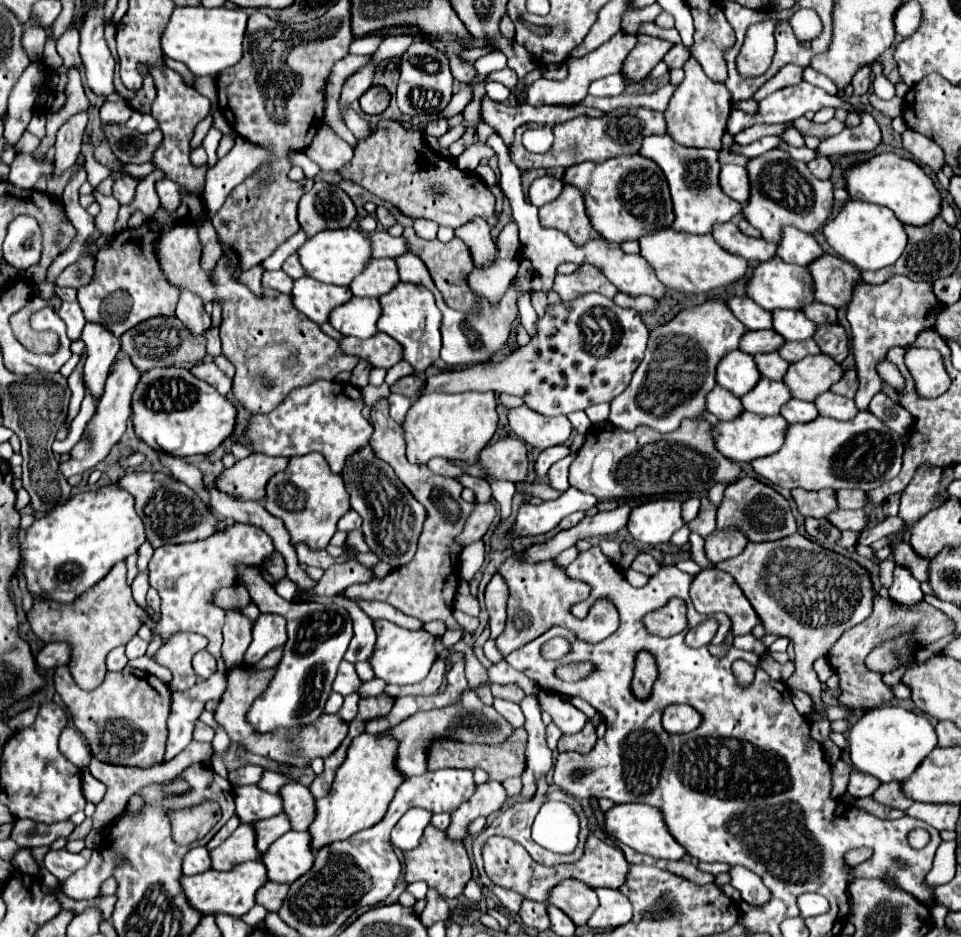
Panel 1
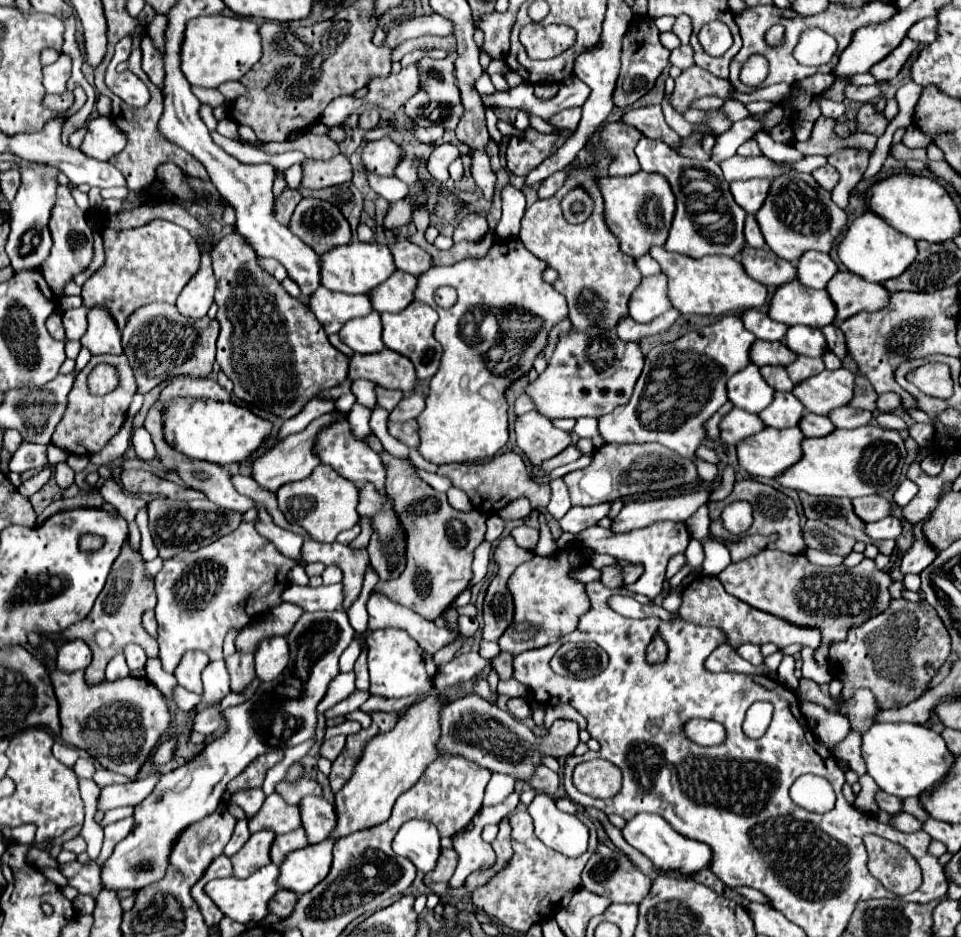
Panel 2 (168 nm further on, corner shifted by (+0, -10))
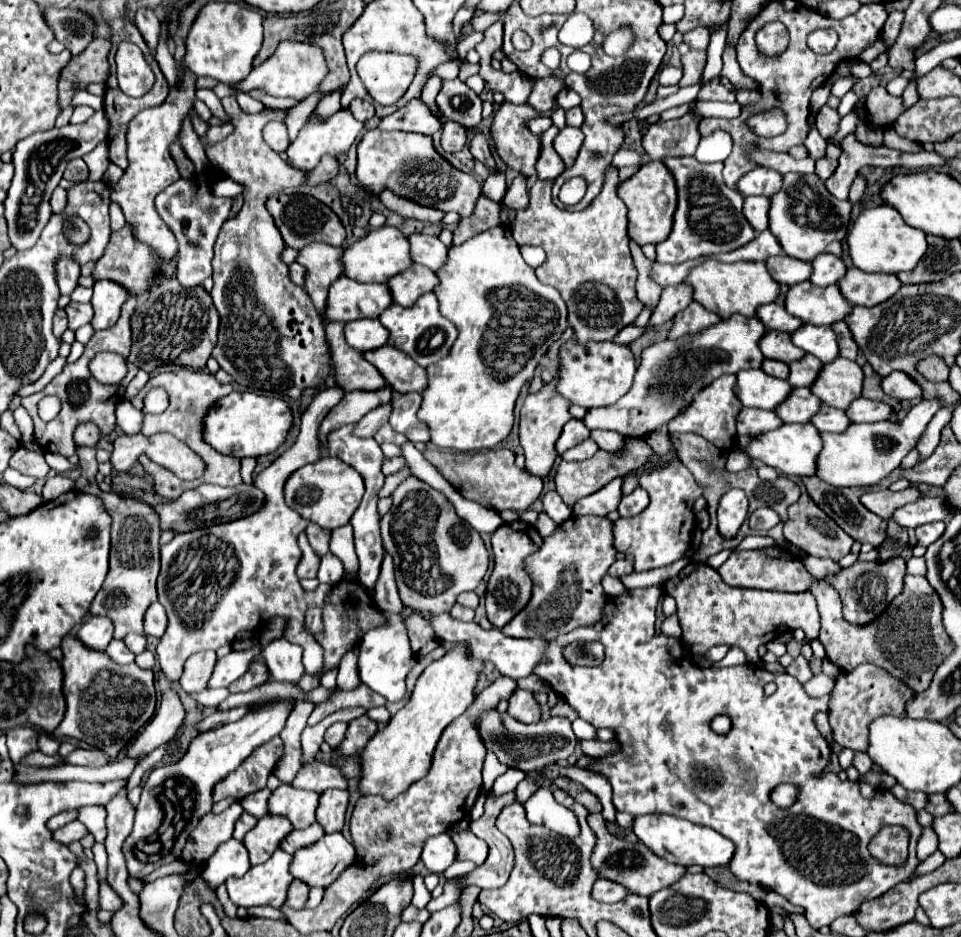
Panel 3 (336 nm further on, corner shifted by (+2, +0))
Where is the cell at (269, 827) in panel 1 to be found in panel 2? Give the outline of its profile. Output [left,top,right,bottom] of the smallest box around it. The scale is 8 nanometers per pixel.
[271,828,309,864]

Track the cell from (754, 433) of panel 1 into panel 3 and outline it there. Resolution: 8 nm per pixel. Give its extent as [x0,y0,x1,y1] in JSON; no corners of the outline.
[745,424,821,476]

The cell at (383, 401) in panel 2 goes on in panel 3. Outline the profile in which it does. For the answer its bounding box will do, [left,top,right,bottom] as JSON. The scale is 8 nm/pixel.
[327,322,387,390]

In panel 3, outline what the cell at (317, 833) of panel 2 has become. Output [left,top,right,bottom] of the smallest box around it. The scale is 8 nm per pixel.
[315,790,347,834]

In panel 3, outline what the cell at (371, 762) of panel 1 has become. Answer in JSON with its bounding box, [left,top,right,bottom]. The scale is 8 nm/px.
[359,646,481,798]

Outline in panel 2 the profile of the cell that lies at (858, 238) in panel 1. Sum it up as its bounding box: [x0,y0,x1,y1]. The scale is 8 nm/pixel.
[839,212,917,282]

